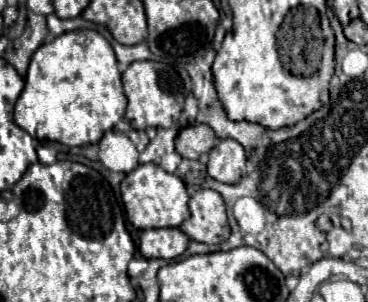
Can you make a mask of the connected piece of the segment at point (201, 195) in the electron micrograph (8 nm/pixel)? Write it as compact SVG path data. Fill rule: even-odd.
M198 189L190 197L190 219L180 229L200 243L224 243L230 235L226 205L218 191Z

